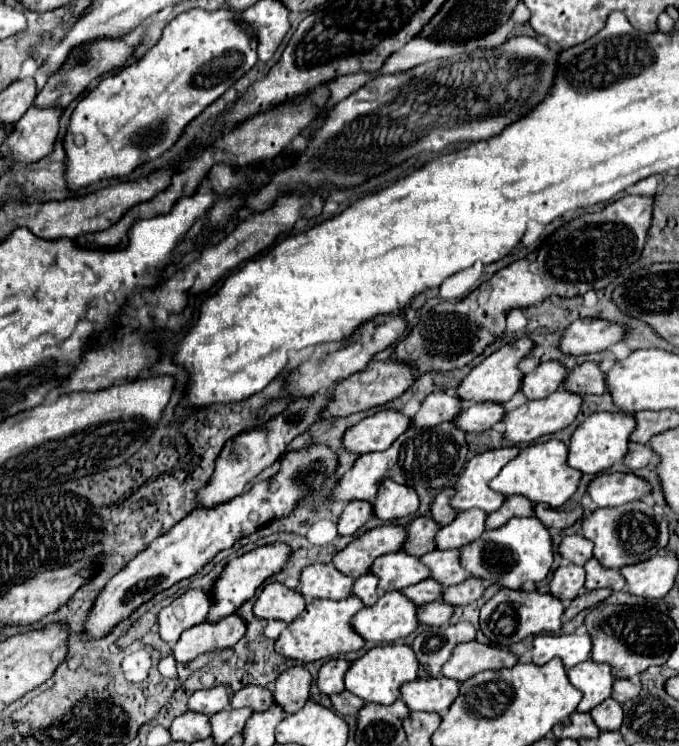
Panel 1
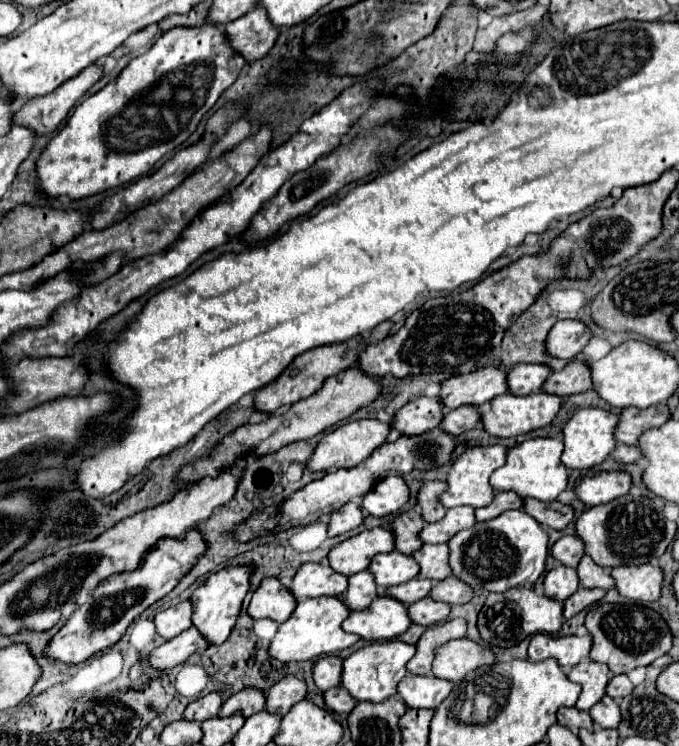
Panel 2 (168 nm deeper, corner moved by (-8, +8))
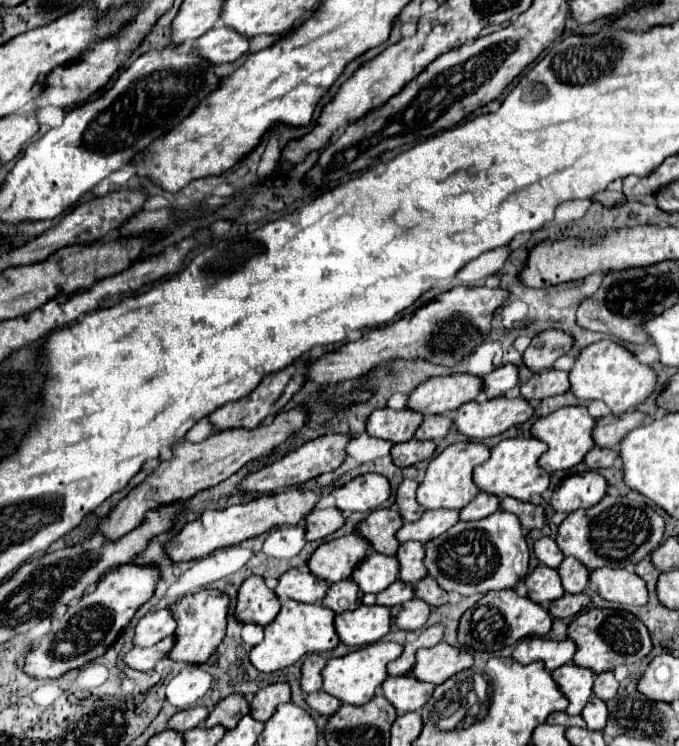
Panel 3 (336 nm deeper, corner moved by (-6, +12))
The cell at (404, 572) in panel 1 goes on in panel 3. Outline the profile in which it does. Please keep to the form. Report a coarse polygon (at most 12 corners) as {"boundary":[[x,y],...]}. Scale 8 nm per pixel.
{"boundary":[[373,552],[351,578],[363,592],[381,592],[399,578],[395,556]]}

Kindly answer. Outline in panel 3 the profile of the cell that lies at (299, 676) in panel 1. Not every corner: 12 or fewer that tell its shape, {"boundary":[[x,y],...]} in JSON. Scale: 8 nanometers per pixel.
{"boundary":[[287,682],[261,688],[251,716],[267,722],[279,704],[291,700]]}

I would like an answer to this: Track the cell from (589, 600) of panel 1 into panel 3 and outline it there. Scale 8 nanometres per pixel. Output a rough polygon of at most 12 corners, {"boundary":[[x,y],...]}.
{"boundary":[[569,594],[549,604],[553,618],[569,618],[587,608],[587,594]]}

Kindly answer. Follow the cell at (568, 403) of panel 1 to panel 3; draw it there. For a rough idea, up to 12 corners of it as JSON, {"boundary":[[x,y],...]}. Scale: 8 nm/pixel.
{"boundary":[[489,398],[453,412],[469,438],[491,438],[535,414],[525,398]]}

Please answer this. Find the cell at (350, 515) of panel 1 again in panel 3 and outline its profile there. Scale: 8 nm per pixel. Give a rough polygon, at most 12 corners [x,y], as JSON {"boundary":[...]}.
{"boundary":[[315,508],[307,540],[321,540],[345,524],[337,508]]}

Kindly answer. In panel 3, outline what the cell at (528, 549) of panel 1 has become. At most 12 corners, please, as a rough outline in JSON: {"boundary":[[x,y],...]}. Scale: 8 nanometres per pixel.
{"boundary":[[503,510],[425,544],[425,568],[461,596],[513,588],[531,550]]}

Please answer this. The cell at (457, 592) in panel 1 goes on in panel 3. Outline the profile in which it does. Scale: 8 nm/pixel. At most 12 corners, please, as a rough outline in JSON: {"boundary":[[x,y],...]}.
{"boundary":[[431,576],[415,584],[417,598],[429,606],[441,606],[449,602],[437,580]]}

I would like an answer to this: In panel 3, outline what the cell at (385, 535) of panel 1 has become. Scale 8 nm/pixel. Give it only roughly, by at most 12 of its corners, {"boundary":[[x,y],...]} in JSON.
{"boundary":[[353,532],[321,544],[309,570],[333,584],[365,560],[369,540]]}

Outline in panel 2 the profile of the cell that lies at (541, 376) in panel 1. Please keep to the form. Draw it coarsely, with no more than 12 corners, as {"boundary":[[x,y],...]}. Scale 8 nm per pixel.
{"boundary":[[517,364],[507,372],[509,392],[527,396],[541,390],[551,370]]}

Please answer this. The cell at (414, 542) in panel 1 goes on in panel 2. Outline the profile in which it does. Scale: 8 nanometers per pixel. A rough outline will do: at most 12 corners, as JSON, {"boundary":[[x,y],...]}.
{"boundary":[[415,510],[397,514],[389,524],[395,550],[413,554],[423,544],[423,518]]}

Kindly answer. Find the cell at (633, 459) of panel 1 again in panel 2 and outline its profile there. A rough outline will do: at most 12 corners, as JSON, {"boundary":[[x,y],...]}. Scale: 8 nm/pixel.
{"boundary":[[617,444],[611,458],[631,464],[641,458],[637,446]]}

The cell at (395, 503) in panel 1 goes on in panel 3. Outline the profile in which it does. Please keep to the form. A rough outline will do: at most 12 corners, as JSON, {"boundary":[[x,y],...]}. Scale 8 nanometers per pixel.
{"boundary":[[381,474],[333,490],[341,512],[371,512],[391,496]]}

